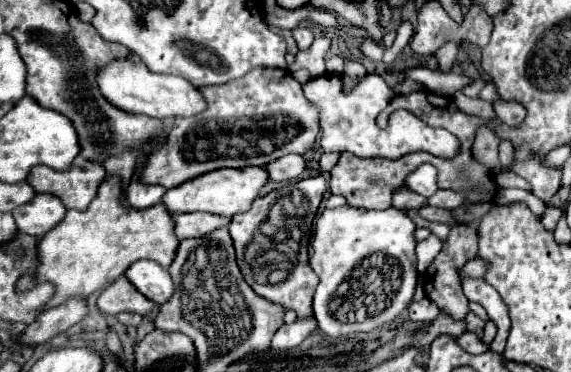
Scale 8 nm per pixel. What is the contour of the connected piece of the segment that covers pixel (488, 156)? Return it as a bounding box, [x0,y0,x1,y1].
[473,127,499,171]

